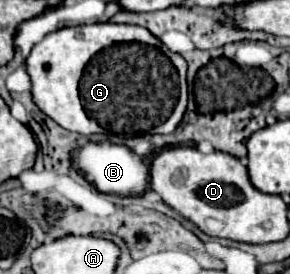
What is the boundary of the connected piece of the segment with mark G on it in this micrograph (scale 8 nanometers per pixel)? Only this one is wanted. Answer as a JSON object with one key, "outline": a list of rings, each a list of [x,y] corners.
{"outline":[[[94,23],[48,33],[26,59],[34,103],[50,119],[80,135],[172,133],[188,107],[188,63],[138,25]]]}

